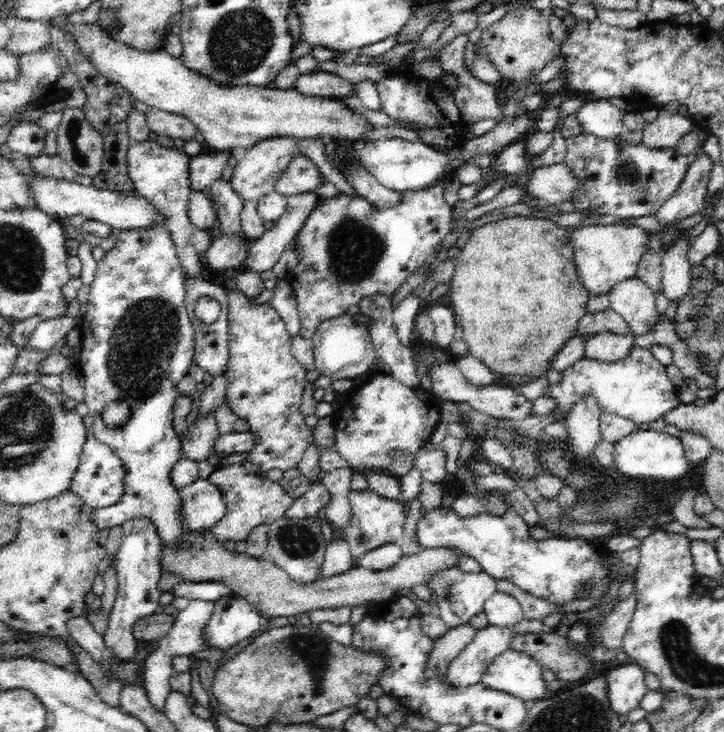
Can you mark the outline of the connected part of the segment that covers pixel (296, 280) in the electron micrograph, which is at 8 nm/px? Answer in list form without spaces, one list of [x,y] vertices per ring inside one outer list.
[[[447,179],[439,181],[435,186],[429,187],[427,190],[414,190],[407,191],[402,194],[402,203],[398,206],[392,206],[392,208],[379,208],[375,204],[368,203],[366,198],[358,195],[356,197],[349,197],[341,194],[332,199],[324,199],[320,197],[316,208],[310,212],[306,222],[300,226],[300,232],[294,236],[294,239],[290,242],[294,245],[294,251],[298,255],[296,266],[294,266],[290,273],[287,274],[285,279],[292,285],[294,289],[295,297],[297,298],[297,309],[299,317],[301,318],[301,330],[299,336],[311,339],[317,332],[318,326],[324,322],[324,320],[330,320],[330,318],[336,318],[336,316],[342,316],[348,310],[349,306],[358,304],[362,298],[367,296],[384,294],[392,298],[394,292],[402,286],[402,283],[408,276],[414,274],[426,260],[428,256],[436,254],[441,248],[441,242],[444,237],[452,231],[451,215],[453,207],[449,206],[444,200],[444,183]]]

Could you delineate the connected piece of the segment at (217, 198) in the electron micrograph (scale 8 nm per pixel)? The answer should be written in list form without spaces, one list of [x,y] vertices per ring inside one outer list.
[[[218,178],[210,184],[211,196],[210,199],[214,202],[217,209],[219,229],[223,234],[229,236],[243,236],[241,227],[241,212],[244,208],[242,199],[234,196],[234,192],[229,182]]]

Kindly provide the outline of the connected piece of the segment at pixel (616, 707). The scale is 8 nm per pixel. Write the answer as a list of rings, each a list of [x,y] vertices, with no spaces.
[[[631,661],[610,670],[604,678],[610,706],[619,715],[628,714],[640,707],[640,700],[649,690],[644,683],[646,671]]]

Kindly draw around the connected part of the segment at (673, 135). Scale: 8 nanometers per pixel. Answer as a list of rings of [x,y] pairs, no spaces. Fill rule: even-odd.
[[[660,111],[656,120],[647,123],[642,132],[641,143],[648,148],[674,147],[686,134],[697,131],[689,116]]]

